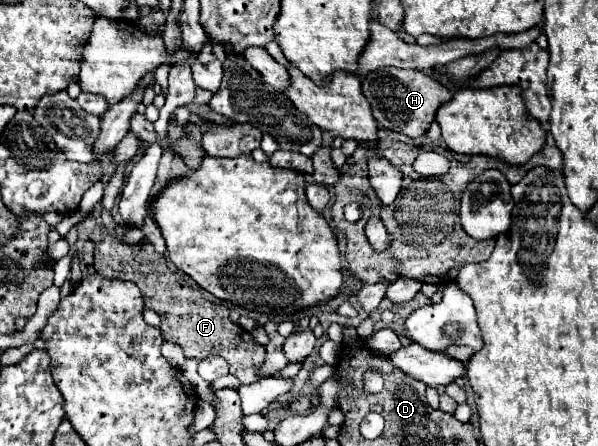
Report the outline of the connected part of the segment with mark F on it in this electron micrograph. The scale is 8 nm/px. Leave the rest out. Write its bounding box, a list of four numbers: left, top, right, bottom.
[94,224,266,384]

